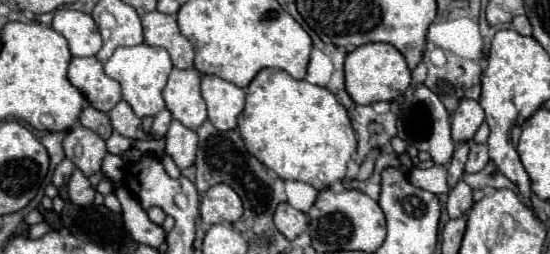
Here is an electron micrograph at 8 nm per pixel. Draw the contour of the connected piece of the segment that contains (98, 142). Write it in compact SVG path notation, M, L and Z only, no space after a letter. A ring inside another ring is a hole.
M77 124L63 140L63 148L65 148L65 156L69 160L73 160L75 166L85 176L101 172L101 164L107 154L107 148L105 148L105 142L99 134Z

